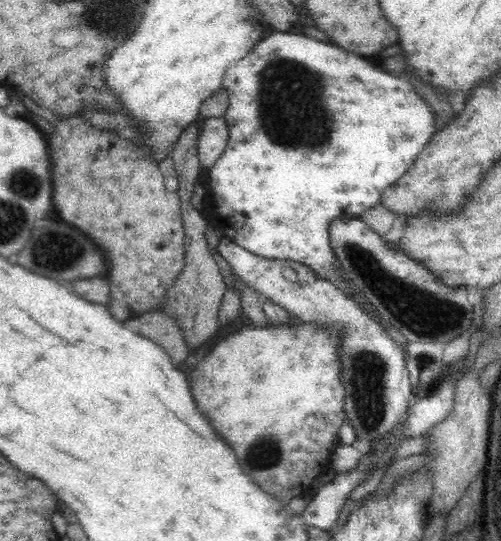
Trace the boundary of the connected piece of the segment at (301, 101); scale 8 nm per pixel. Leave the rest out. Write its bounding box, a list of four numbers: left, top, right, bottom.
[202,31,436,300]

